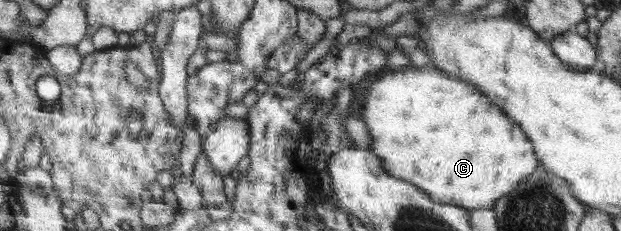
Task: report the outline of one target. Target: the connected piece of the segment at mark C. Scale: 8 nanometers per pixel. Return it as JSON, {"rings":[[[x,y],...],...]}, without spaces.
{"rings":[[[413,65],[390,69],[388,72],[382,72],[378,78],[368,80],[368,83],[363,86],[360,98],[360,105],[362,107],[357,110],[357,116],[364,120],[368,131],[370,131],[370,135],[372,135],[370,149],[380,157],[382,164],[386,165],[388,173],[391,173],[392,176],[400,177],[402,180],[407,180],[418,186],[418,188],[424,189],[424,192],[427,192],[433,201],[461,205],[467,209],[493,209],[495,203],[500,198],[503,198],[508,192],[514,191],[523,182],[523,179],[526,179],[528,175],[531,175],[539,167],[539,159],[536,156],[535,147],[530,137],[520,128],[520,125],[507,116],[507,112],[504,112],[504,109],[493,103],[491,98],[485,96],[476,85],[456,79],[456,77],[452,77],[444,71],[440,71],[440,69],[431,68],[430,66],[418,68]]]}

